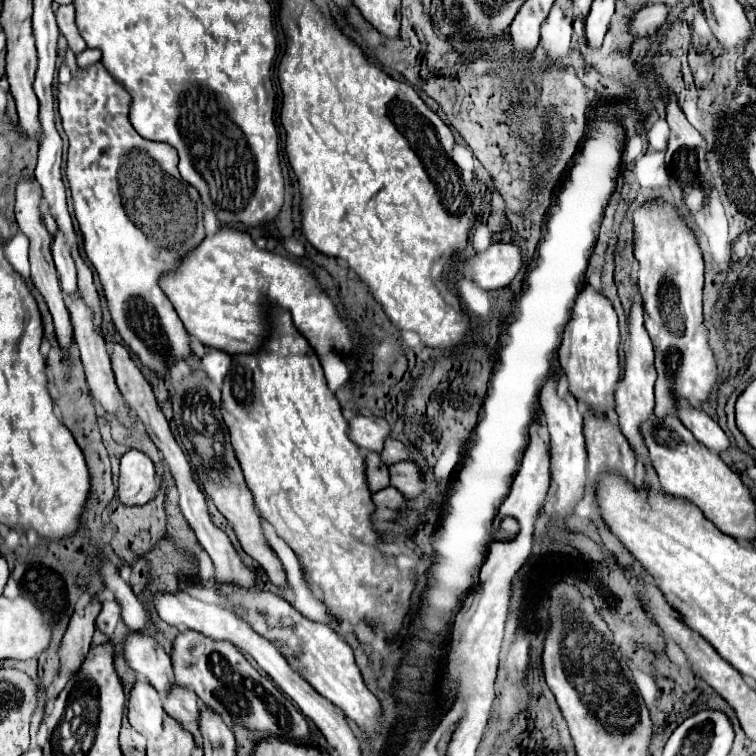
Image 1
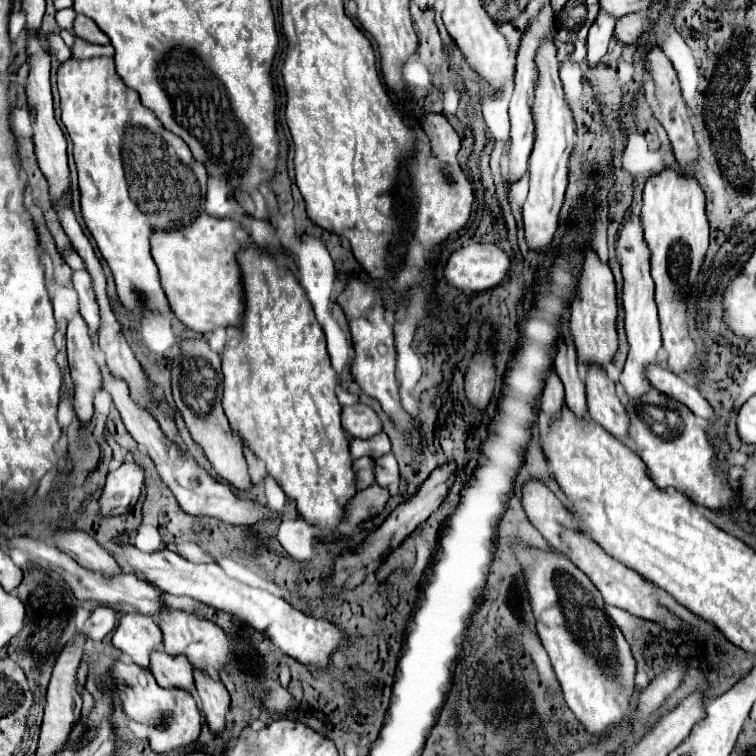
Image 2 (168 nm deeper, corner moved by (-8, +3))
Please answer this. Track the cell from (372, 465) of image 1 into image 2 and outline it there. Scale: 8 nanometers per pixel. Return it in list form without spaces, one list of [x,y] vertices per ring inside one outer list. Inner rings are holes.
[[[370,457],[356,459],[352,463],[352,469],[356,473],[356,487],[358,489],[366,489],[368,485],[374,483],[374,469],[372,469],[372,459]]]

